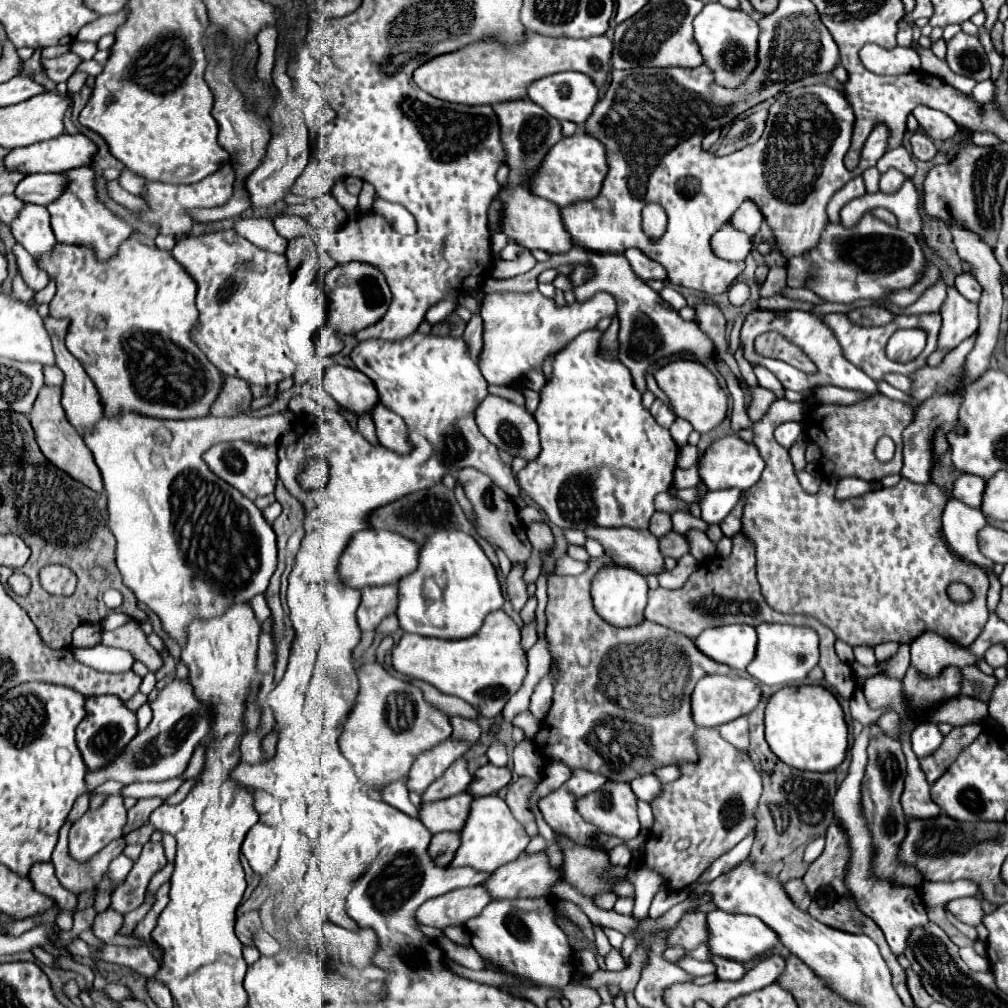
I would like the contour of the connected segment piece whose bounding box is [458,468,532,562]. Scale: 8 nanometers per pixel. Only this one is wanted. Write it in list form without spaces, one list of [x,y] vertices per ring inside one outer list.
[[[474,468],[460,470],[458,478],[464,486],[468,500],[474,506],[476,516],[478,516],[478,526],[476,526],[478,534],[484,536],[484,540],[488,540],[494,548],[502,548],[506,552],[506,556],[510,558],[510,562],[526,562],[532,554],[532,546],[526,538],[524,524],[518,520],[518,510],[516,510],[516,504],[512,502],[512,498],[504,490],[500,490],[486,474],[482,474]]]

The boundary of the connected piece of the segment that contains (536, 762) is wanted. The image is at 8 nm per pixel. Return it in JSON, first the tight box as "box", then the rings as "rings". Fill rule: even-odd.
{"box":[512,738,542,778],"rings":[[[524,738],[516,744],[512,752],[512,772],[516,776],[530,776],[540,778],[542,774],[542,754],[538,754],[532,740]]]}

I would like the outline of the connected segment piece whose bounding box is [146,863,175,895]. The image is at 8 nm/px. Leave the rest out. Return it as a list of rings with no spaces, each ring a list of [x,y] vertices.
[[[167,863],[162,870],[158,871],[152,877],[147,887],[146,895],[155,894],[165,882],[169,881],[174,871],[174,867],[174,863]]]

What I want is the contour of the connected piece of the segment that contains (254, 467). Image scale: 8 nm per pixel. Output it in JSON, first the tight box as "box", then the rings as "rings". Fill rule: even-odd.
{"box":[204,440,278,500],"rings":[[[246,440],[222,442],[222,444],[212,446],[204,454],[204,460],[216,476],[226,480],[234,488],[238,488],[242,492],[242,496],[246,496],[250,500],[274,492],[274,486],[276,486],[276,480],[278,480],[278,476],[276,476],[276,466],[278,466],[276,446],[258,446],[258,444],[252,444],[252,442],[246,442]]]}

